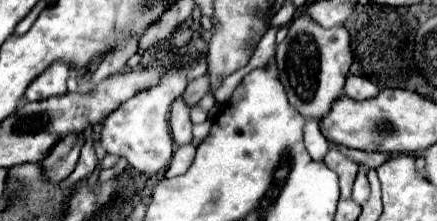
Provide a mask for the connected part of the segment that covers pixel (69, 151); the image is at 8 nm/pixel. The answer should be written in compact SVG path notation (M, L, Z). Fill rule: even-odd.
M66 136L64 140L60 140L52 154L46 156L40 164L44 168L44 176L50 180L50 182L62 182L64 178L68 178L72 174L72 170L76 168L76 162L78 162L78 156L80 156L80 148L82 148L84 140L82 136L80 138L74 138L74 136Z

